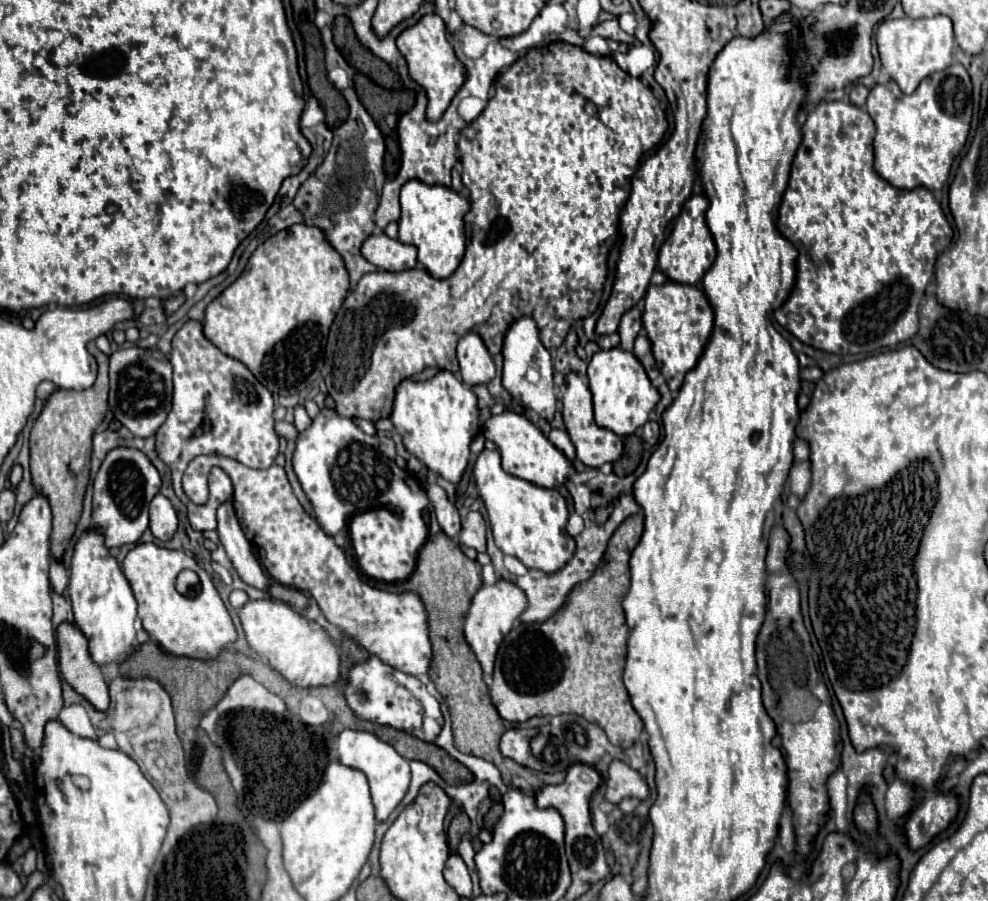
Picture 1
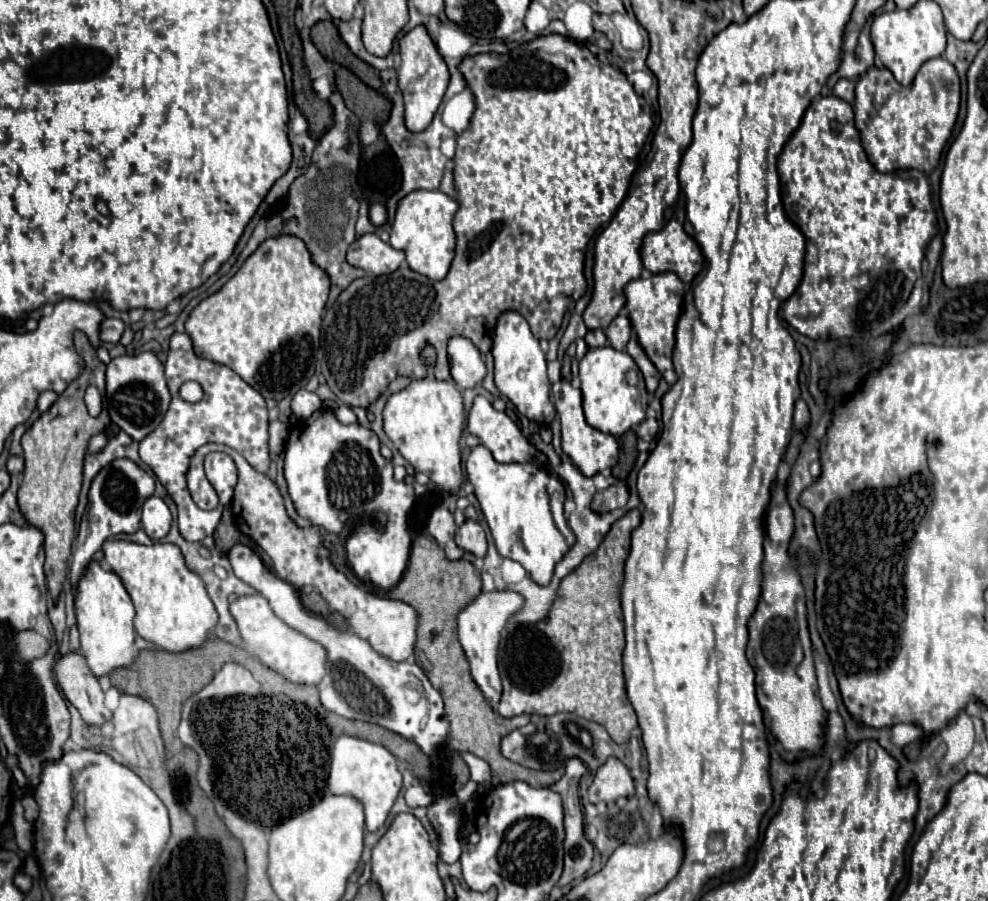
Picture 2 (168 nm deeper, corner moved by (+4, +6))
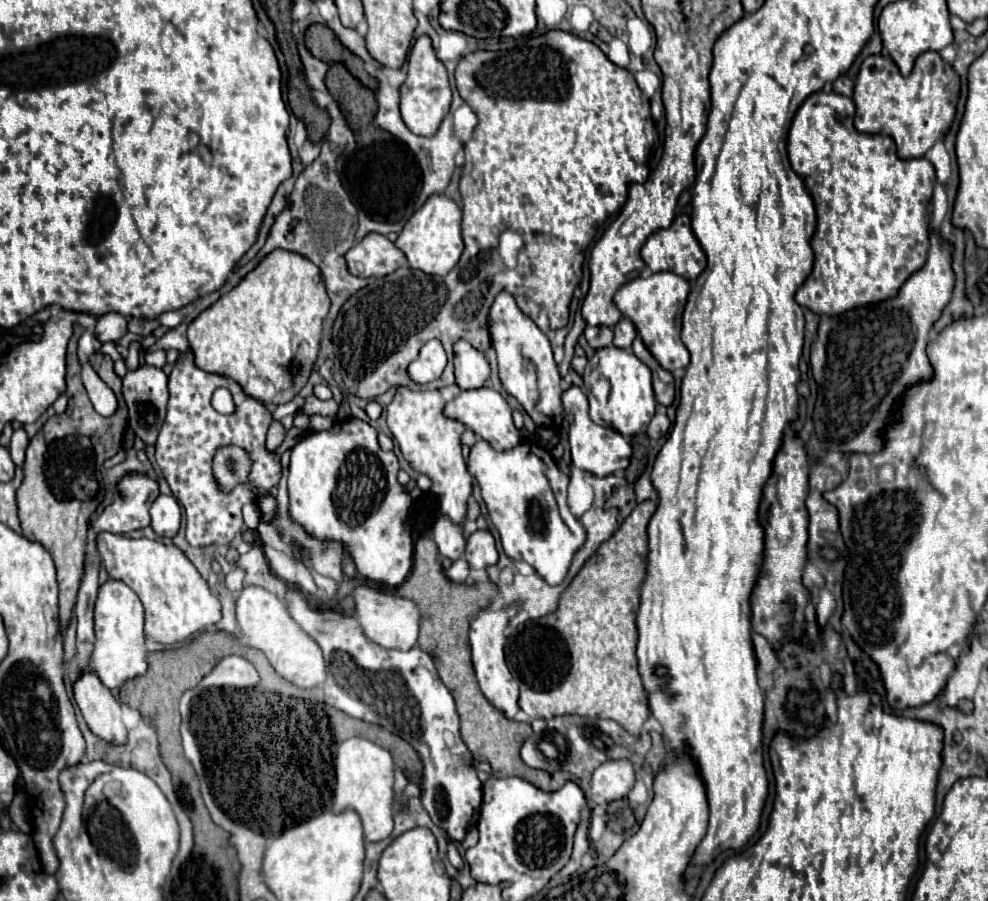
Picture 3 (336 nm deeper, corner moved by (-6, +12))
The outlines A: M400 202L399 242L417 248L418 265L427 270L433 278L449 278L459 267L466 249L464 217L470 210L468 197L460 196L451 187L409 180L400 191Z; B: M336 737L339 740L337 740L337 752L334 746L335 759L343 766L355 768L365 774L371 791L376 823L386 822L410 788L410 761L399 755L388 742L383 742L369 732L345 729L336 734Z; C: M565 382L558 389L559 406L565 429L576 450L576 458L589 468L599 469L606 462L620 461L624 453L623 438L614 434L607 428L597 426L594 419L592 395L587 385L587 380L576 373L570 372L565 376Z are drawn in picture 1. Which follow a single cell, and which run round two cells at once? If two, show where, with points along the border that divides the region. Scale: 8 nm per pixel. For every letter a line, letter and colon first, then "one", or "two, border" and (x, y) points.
A: one
B: one
C: one

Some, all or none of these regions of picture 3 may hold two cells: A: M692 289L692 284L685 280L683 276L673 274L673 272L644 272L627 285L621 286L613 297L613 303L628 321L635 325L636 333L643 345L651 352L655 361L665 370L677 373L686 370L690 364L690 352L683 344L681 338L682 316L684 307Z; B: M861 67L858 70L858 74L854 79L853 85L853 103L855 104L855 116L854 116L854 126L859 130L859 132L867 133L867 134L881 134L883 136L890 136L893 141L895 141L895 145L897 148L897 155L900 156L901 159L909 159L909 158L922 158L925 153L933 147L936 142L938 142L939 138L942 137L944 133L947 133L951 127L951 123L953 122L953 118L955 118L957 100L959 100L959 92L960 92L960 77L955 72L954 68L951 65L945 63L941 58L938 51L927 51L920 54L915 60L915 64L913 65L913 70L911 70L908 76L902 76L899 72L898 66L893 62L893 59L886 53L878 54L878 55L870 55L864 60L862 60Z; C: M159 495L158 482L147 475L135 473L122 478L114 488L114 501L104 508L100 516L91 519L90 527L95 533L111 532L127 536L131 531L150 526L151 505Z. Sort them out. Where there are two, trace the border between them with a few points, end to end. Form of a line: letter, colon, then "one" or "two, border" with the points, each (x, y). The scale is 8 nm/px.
A: one
B: one
C: one

